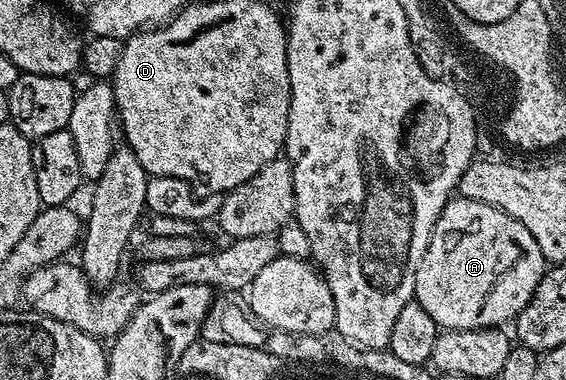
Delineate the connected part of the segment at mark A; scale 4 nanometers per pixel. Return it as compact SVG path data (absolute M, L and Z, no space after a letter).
M450 199L439 214L429 239L429 248L415 270L415 302L435 318L442 329L496 328L516 321L517 315L527 306L547 271L547 261L539 250L539 242L531 238L531 230L503 210L490 204Z

